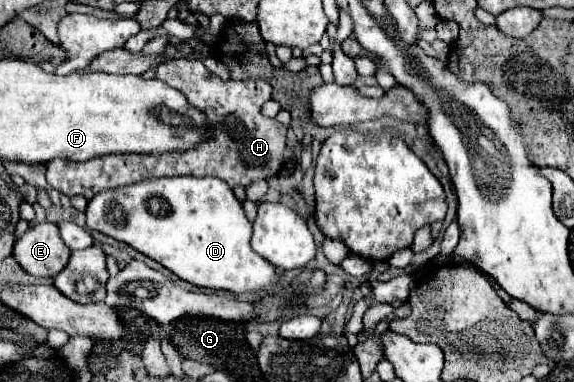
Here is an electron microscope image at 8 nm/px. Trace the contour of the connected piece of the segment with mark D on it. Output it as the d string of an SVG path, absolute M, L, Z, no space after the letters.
M181 175L115 187L95 195L85 215L89 229L131 245L197 287L257 293L281 277L275 265L251 249L251 221L231 187L217 177Z

